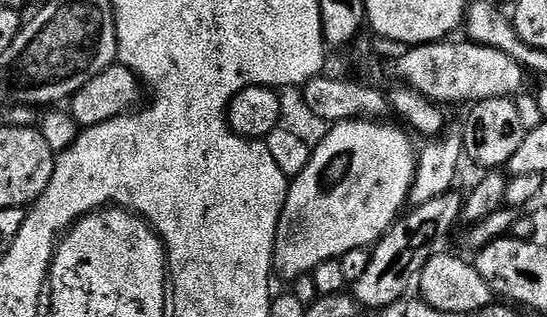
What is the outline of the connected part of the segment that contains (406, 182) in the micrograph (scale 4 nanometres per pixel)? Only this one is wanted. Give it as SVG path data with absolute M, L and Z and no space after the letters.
M345 120L332 125L325 141L313 148L307 170L292 177L273 251L273 266L278 277L286 276L286 281L292 282L299 276L310 275L319 262L336 260L356 248L376 245L406 211L417 173L419 152L416 147L413 149L414 137L404 127L385 123L389 122Z

